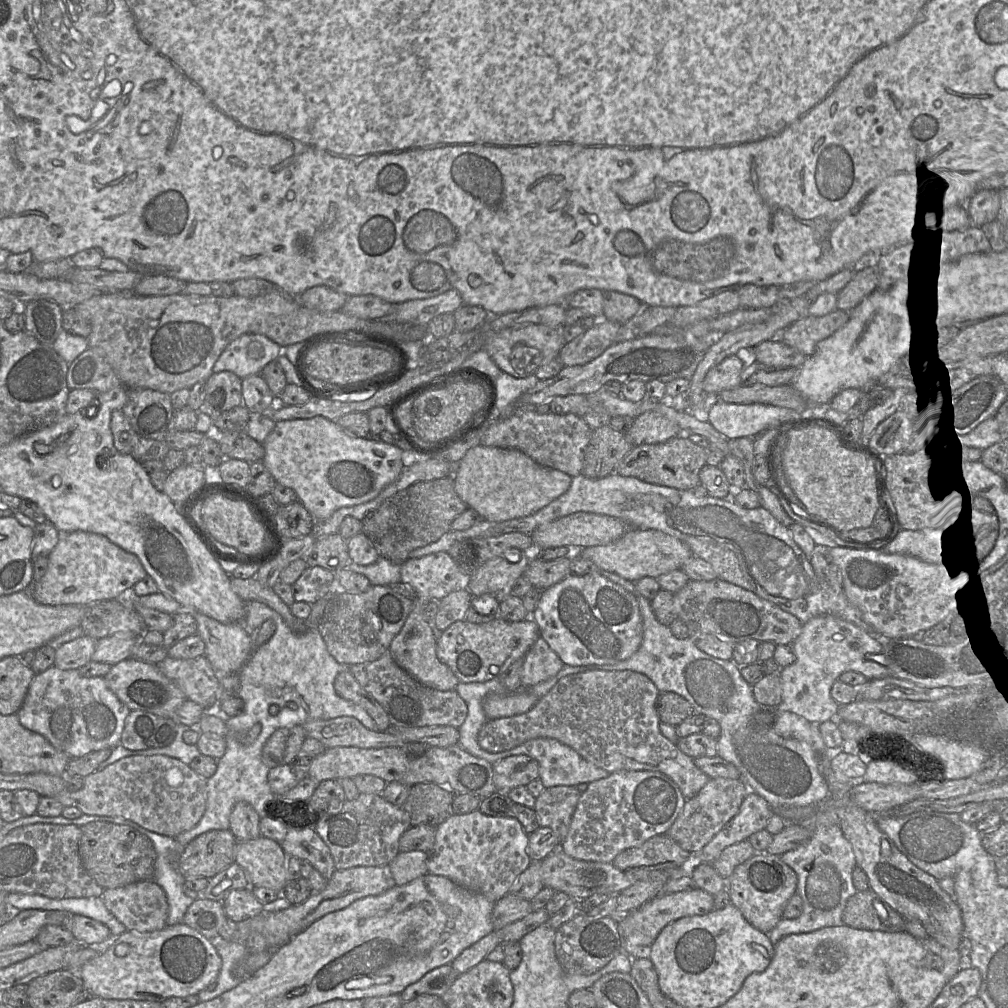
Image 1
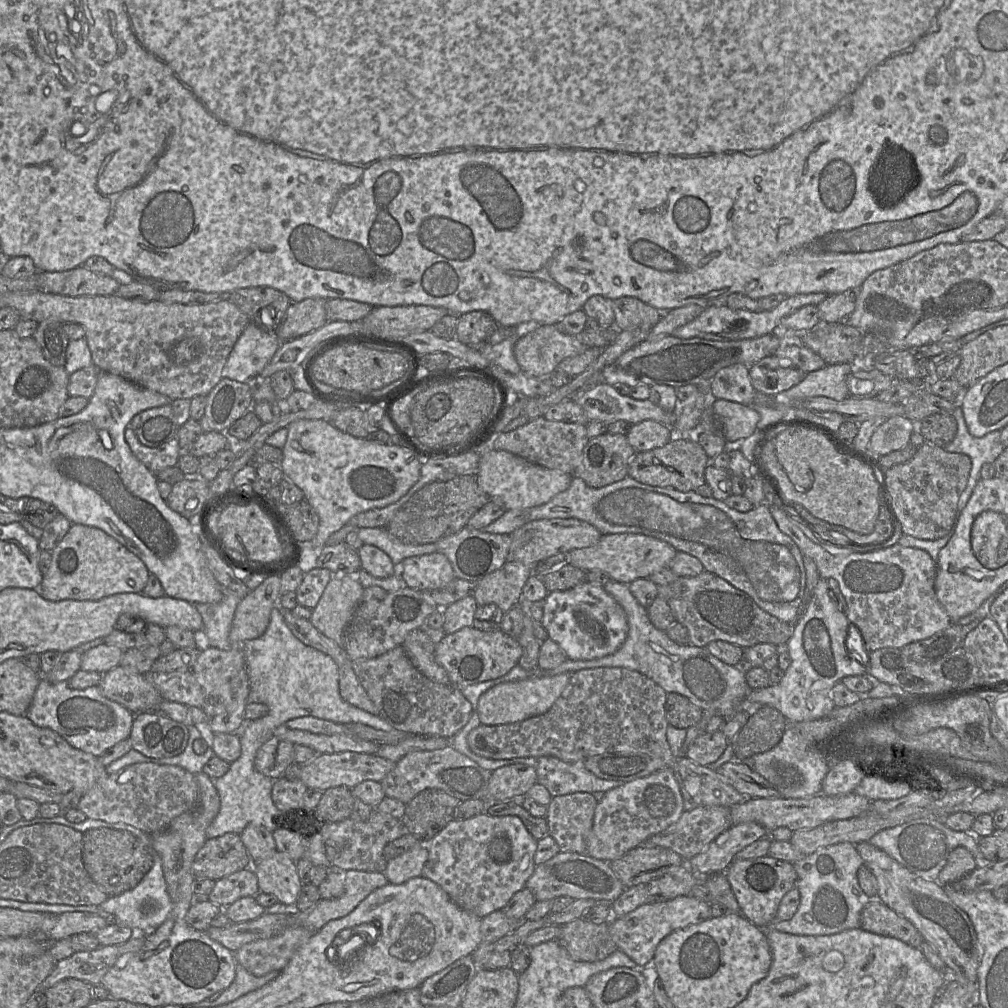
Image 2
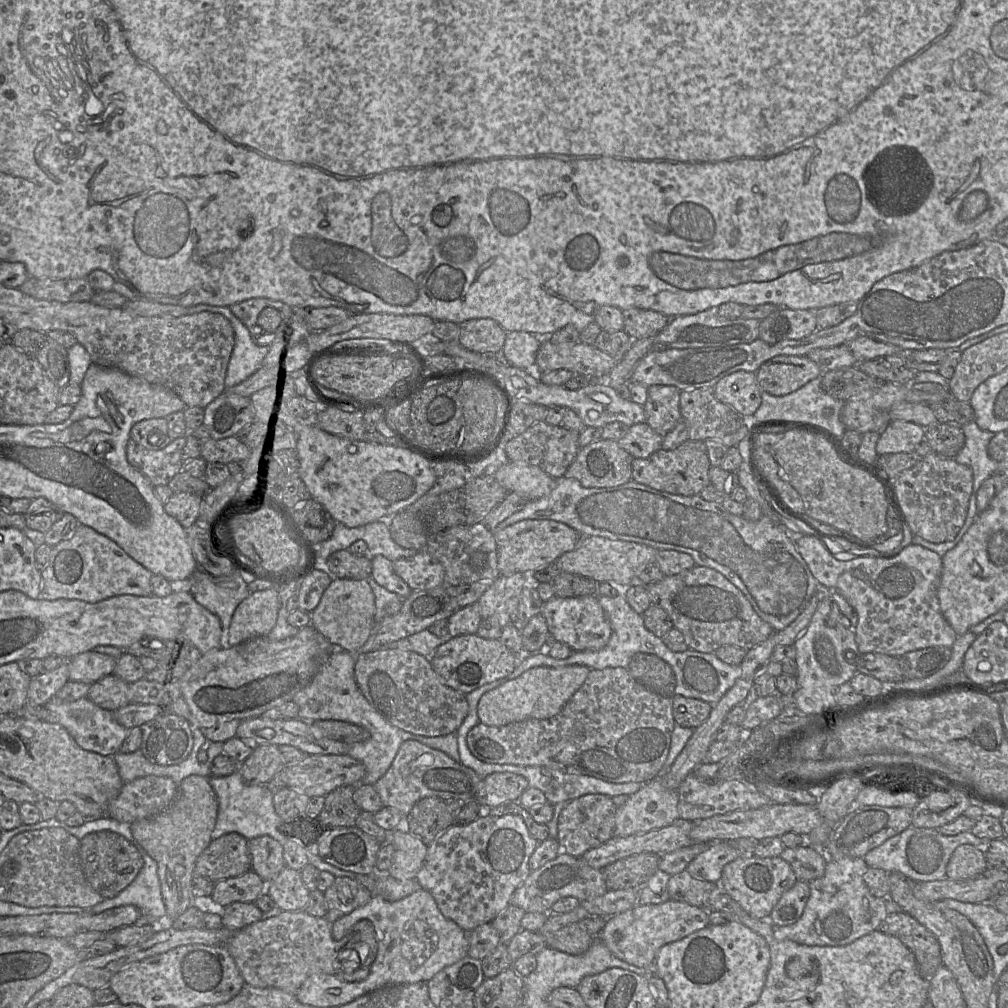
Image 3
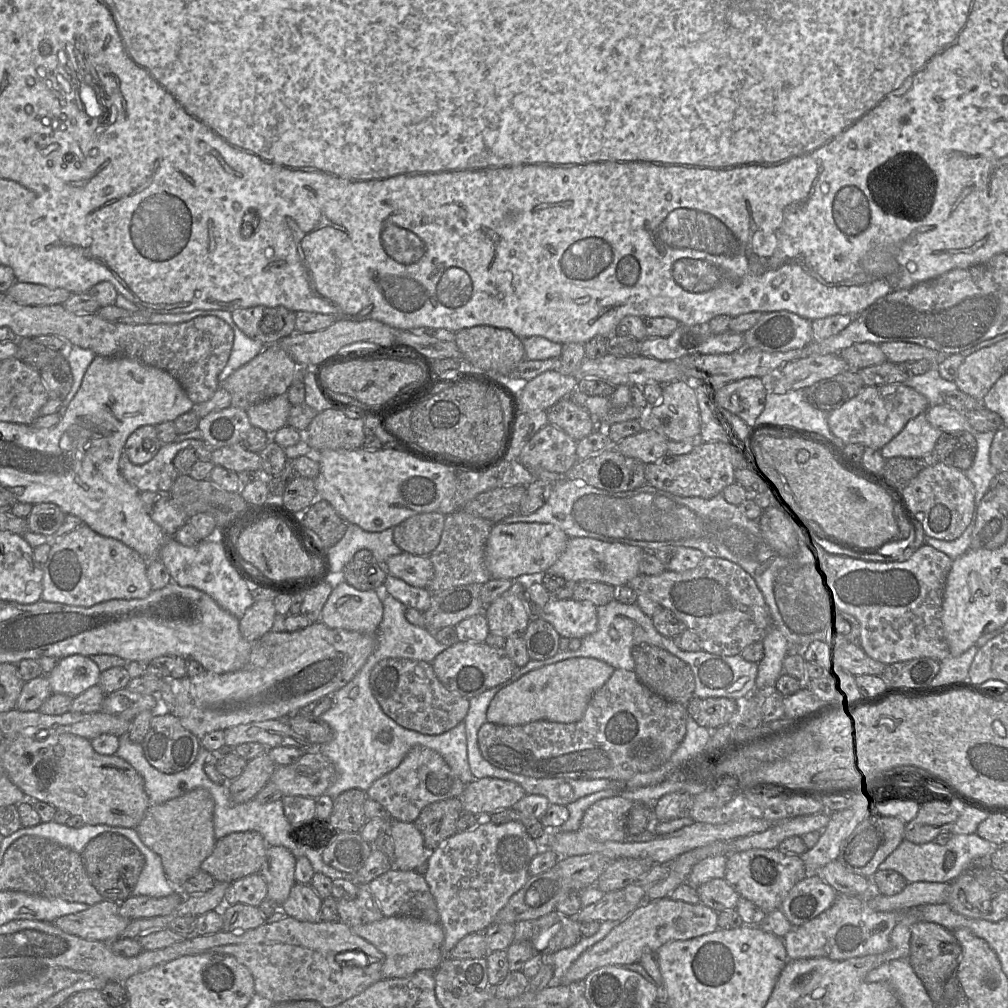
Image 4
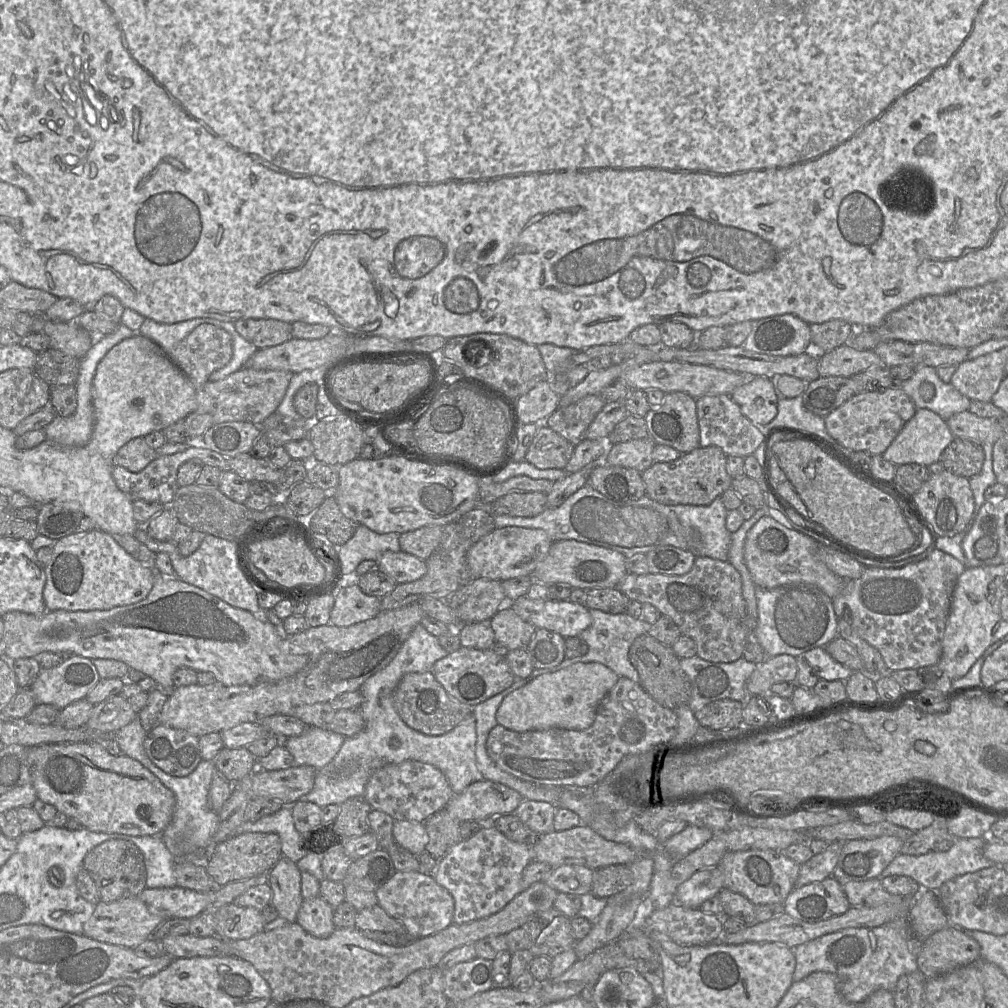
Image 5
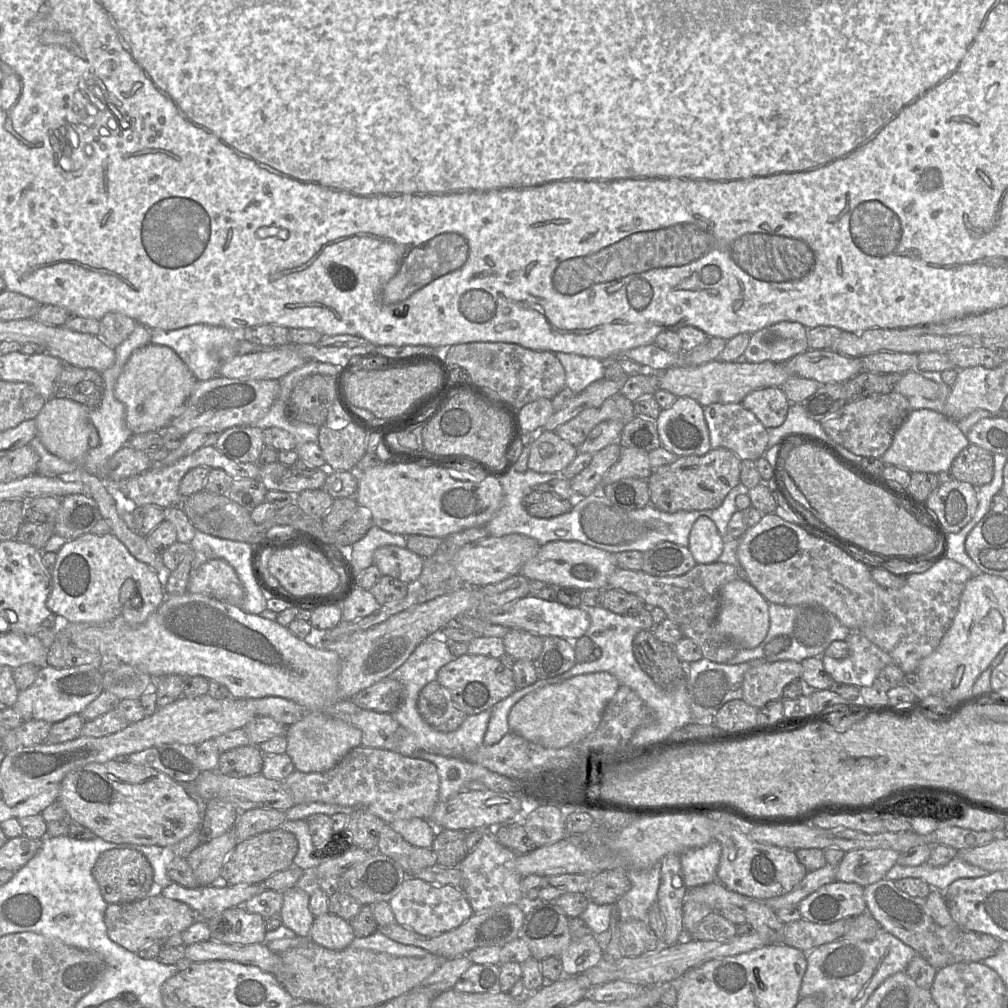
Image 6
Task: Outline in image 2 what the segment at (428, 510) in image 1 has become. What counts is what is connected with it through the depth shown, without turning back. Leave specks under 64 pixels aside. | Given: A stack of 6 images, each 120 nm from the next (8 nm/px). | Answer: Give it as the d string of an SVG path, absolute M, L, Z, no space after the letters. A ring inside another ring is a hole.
M458 475L445 482L421 487L400 508L386 529L405 544L436 543L466 527L469 519L489 501L490 497L479 487L475 475Z

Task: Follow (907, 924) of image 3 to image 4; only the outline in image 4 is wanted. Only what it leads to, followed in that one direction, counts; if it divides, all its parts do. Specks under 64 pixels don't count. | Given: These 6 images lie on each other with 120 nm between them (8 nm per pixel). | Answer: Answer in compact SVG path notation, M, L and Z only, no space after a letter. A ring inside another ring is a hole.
M918 921L911 926L909 961L935 1003L942 1003L945 983L954 976L961 952L961 946L953 932L945 927L926 921Z

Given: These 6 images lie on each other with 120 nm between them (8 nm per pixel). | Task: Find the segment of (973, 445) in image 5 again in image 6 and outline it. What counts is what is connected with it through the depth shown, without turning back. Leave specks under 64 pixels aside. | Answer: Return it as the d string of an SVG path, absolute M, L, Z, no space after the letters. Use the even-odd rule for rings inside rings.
M969 444L953 460L950 472L955 479L980 487L991 482L994 474L994 458L991 451Z

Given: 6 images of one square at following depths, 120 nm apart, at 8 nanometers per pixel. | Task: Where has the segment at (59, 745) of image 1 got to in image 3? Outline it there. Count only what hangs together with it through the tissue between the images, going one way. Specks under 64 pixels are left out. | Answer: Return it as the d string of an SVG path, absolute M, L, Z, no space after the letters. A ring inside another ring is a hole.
M56 696L45 705L47 720L49 723L57 723L64 727L77 744L84 750L98 753L103 756L113 756L128 734L128 730L119 724L113 711L103 709L93 703L88 697L82 697L73 702L62 701Z

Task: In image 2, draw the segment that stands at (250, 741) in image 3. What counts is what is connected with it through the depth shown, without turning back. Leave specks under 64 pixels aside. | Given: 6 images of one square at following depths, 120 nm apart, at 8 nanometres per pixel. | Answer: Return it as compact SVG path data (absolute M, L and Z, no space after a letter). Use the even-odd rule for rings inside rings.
M312 716L289 720L273 733L273 736L291 743L304 745L315 750L316 754L357 752L375 754L380 745L359 738L348 724L335 723Z

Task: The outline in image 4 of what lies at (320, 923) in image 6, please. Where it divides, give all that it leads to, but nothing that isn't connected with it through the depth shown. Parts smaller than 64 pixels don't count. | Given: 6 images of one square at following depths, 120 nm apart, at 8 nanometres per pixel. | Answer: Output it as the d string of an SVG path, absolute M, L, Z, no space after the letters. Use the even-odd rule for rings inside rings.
M295 883L280 910L288 917L305 922L321 921L322 899L310 884Z

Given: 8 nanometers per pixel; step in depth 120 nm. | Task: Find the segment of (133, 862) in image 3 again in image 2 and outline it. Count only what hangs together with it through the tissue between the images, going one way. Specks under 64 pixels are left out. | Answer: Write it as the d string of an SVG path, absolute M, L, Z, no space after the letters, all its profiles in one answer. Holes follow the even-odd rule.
M95 828L83 833L82 859L91 879L108 895L134 888L153 866L153 855L142 841L126 830Z

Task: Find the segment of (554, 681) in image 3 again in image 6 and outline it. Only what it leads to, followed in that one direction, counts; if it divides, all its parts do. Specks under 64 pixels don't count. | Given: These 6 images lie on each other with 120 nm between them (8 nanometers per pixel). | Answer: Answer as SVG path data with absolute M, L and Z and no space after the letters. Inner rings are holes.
M605 671L545 685L525 695L511 708L508 715L510 732L546 748L563 748L577 743L597 729L607 704L620 685L615 676Z

